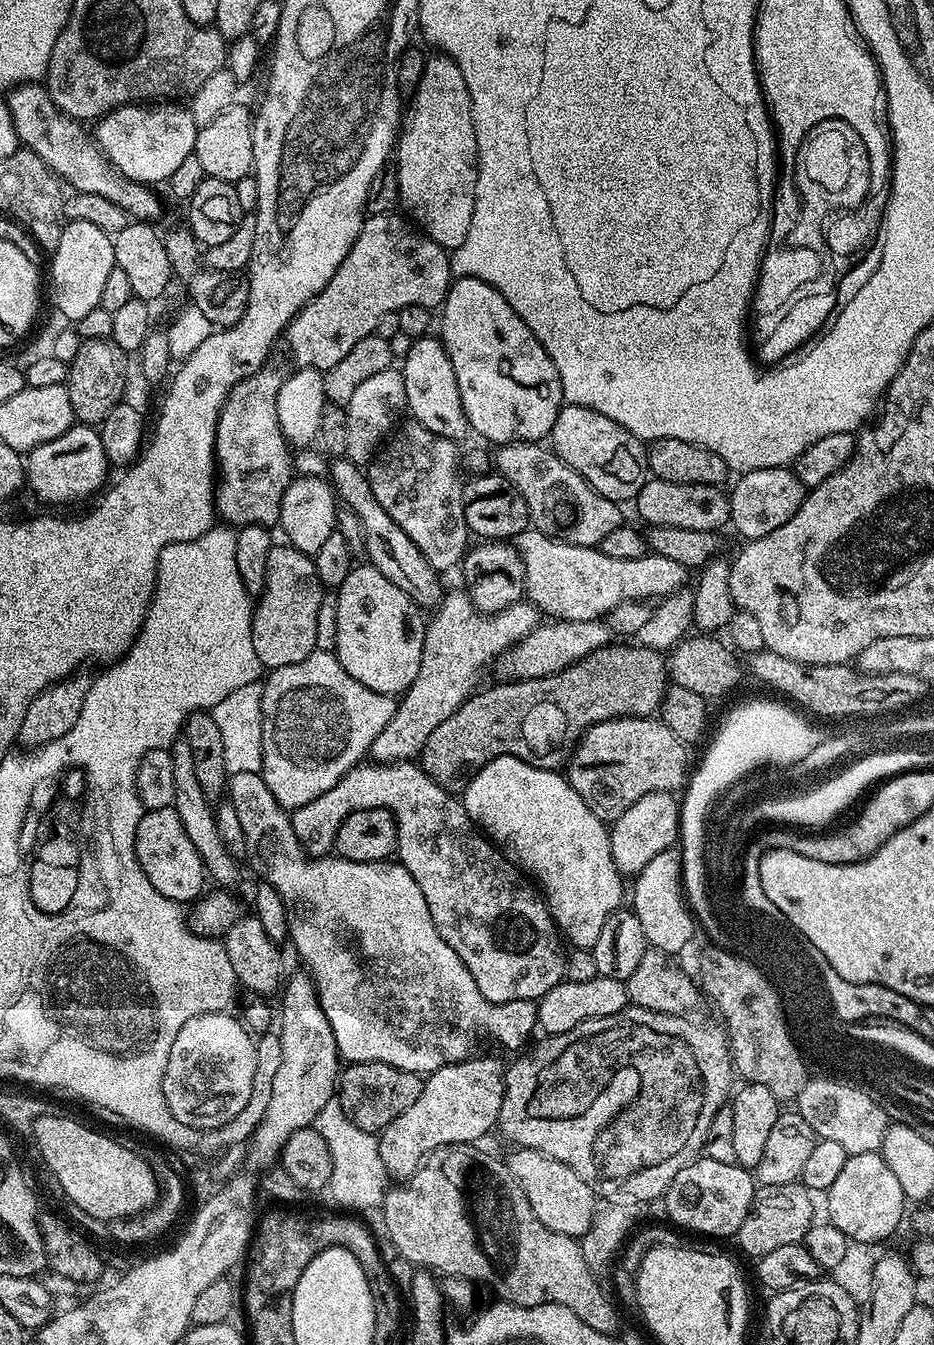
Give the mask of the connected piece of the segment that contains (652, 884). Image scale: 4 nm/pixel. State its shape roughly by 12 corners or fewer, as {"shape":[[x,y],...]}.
{"shape":[[681,849],[635,873],[630,908],[649,945],[675,954],[698,923]]}

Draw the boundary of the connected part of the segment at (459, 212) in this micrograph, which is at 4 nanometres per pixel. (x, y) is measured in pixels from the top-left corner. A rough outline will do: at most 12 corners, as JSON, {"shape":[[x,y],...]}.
{"shape":[[443,54],[403,109],[403,211],[466,242],[478,163],[466,78]]}

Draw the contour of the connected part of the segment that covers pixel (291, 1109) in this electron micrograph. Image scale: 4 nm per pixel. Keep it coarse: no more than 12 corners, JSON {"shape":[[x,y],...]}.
{"shape":[[287,977],[280,1061],[248,1156],[271,1165],[338,1092],[312,977]]}

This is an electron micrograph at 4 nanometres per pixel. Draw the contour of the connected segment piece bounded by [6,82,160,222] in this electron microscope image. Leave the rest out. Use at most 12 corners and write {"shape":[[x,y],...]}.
{"shape":[[43,83],[7,93],[16,137],[72,192],[156,222],[155,187],[127,180]]}

